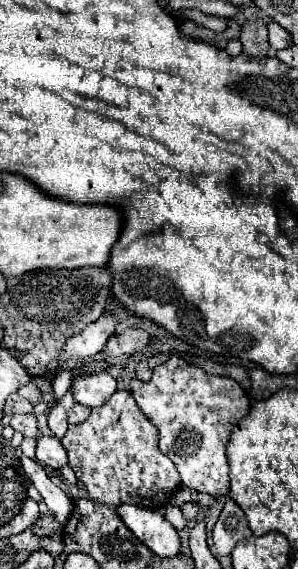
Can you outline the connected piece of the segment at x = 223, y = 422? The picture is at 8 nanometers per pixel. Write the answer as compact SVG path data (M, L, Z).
M170 356L166 364L154 370L150 382L134 378L130 392L158 428L160 450L174 462L182 486L210 496L226 496L230 490L226 446L234 426L250 412L250 400L240 384L226 376L208 374L198 364L190 364L180 356Z

